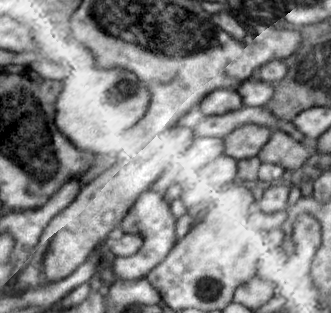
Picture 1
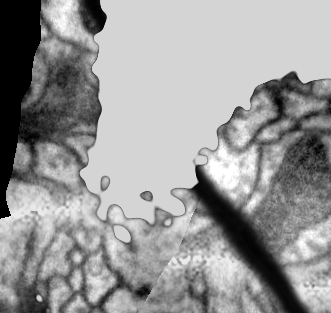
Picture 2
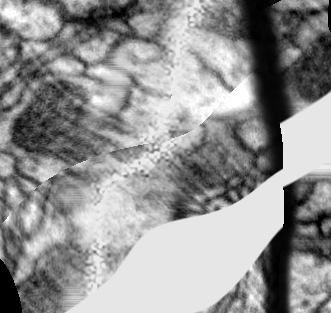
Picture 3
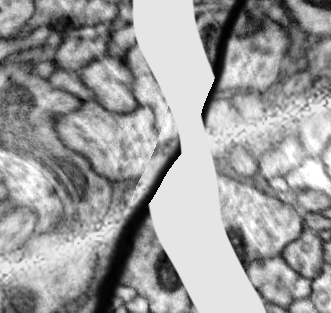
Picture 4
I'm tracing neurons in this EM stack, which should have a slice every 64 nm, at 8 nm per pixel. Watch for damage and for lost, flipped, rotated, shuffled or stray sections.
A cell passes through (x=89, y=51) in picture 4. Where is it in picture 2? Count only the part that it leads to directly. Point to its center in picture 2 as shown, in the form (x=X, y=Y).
(x=299, y=106)

